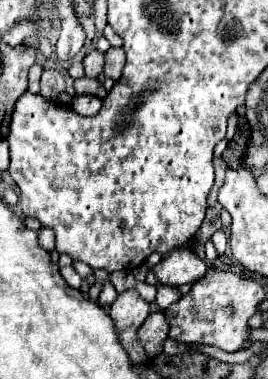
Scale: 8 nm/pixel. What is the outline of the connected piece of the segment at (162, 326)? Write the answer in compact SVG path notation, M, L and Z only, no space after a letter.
M154 312L148 316L148 320L144 320L144 324L138 332L138 340L142 342L142 346L150 358L162 352L162 342L166 338L166 334L168 334L168 322L162 312Z

